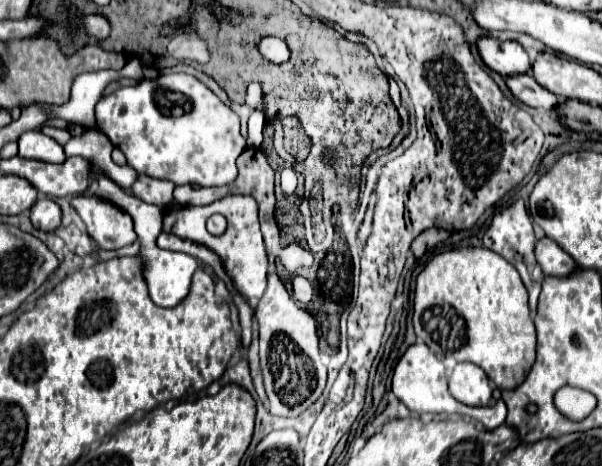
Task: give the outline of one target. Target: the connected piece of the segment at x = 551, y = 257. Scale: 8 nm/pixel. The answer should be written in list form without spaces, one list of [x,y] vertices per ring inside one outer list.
[[[546,236],[536,242],[534,252],[536,252],[536,260],[538,260],[540,268],[548,276],[566,276],[576,268],[574,258],[568,256],[554,240],[550,240]]]

